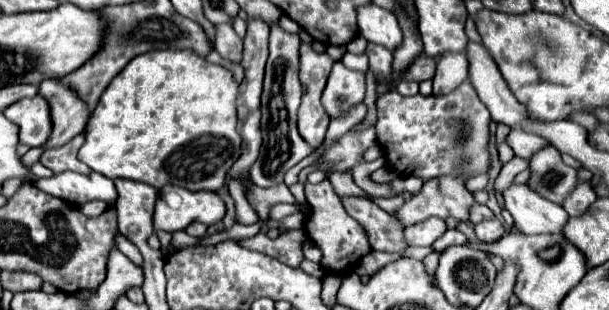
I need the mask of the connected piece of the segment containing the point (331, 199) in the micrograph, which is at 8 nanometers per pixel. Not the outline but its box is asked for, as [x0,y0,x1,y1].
[305,180,371,274]

